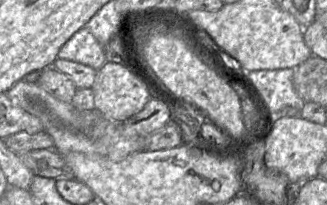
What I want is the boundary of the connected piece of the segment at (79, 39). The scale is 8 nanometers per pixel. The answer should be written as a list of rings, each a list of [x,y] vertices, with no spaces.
[[[86,26],[73,34],[60,48],[57,57],[90,66],[97,71],[107,61],[104,46]]]

